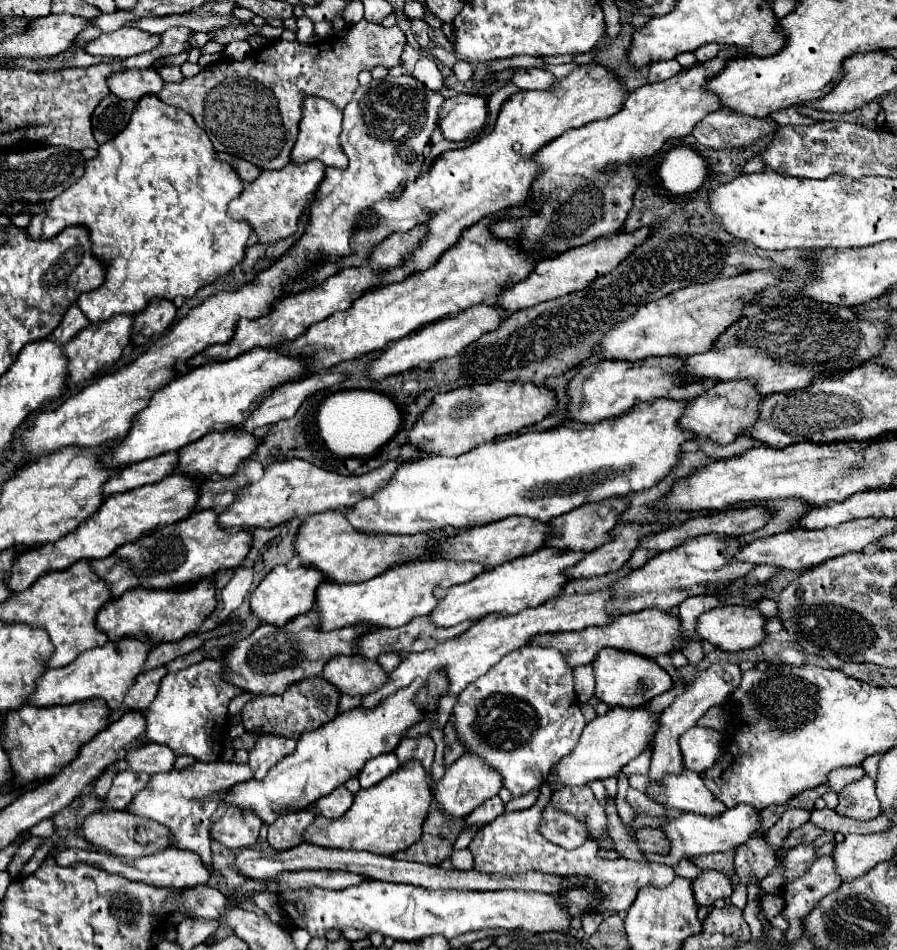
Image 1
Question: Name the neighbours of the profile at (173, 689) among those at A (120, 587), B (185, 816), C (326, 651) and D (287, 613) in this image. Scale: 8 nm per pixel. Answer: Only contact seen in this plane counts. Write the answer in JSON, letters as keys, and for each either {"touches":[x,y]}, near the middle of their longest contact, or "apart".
{"A":"apart","B":{"touches":[206,761]},"C":{"touches":[227,680]},"D":"apart"}

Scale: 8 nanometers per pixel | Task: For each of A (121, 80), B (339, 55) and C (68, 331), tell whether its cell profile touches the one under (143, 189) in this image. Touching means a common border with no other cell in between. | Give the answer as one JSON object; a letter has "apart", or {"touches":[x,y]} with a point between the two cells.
{"A":{"touches":[146,95]},"B":{"touches":[191,117]},"C":{"touches":[83,312]}}

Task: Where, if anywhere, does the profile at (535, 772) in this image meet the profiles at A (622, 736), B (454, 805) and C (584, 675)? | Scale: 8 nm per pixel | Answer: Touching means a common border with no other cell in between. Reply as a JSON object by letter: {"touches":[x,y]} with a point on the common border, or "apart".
{"A":{"touches":[570,751]},"B":{"touches":[488,765]},"C":{"touches":[574,687]}}

